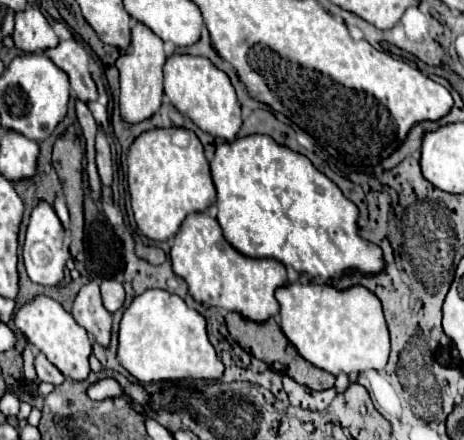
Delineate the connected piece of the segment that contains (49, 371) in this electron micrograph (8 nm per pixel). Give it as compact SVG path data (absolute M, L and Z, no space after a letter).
M41 352L35 356L35 370L37 370L37 378L41 382L51 382L51 384L63 382L63 374Z

